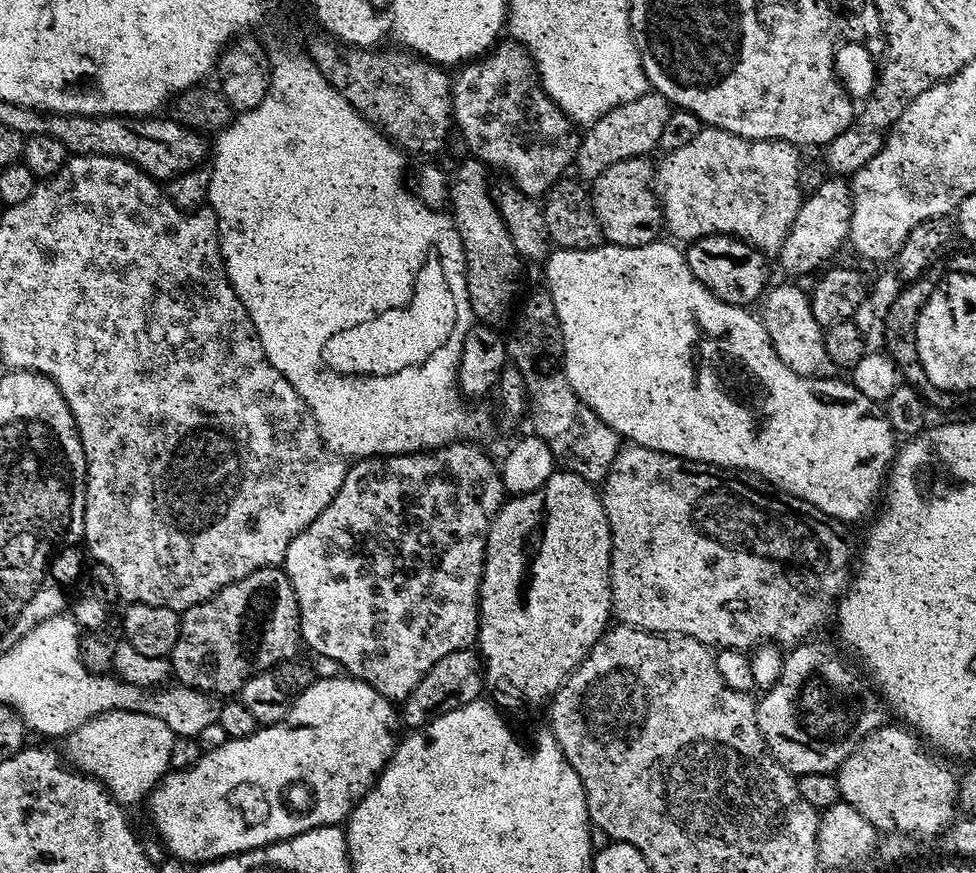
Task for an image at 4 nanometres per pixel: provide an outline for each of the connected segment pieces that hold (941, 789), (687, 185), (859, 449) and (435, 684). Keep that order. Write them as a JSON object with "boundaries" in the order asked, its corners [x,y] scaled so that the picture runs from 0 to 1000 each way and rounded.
{"boundaries":[[[[910,827],[897,834],[862,873],[855,885],[859,896],[861,915],[864,920],[875,923],[875,928],[879,928],[879,932],[883,932],[883,937],[890,939],[903,954],[921,953],[923,948],[940,950],[941,955],[955,952],[962,948],[963,944],[967,944],[971,935],[982,930],[981,885],[975,885],[974,877],[970,875],[972,872],[966,865],[952,859],[948,849],[935,835],[925,828],[917,828]]],[[[718,145],[711,163],[699,167],[699,172],[679,175],[670,192],[670,214],[680,239],[683,269],[700,277],[718,275],[720,270],[753,270],[784,291],[798,291],[822,233],[822,182],[816,174],[817,166],[803,160],[765,160],[739,147]]],[[[622,277],[602,285],[571,283],[556,304],[557,312],[561,315],[559,332],[566,339],[574,381],[578,388],[578,427],[588,451],[592,451],[592,456],[596,456],[596,460],[609,468],[612,477],[616,477],[629,494],[634,495],[640,505],[672,513],[686,522],[702,522],[704,527],[776,541],[782,550],[794,554],[800,564],[808,564],[838,580],[838,584],[850,589],[857,596],[874,598],[873,596],[883,595],[893,581],[899,581],[899,569],[907,558],[920,512],[919,496],[915,494],[907,468],[899,459],[887,456],[887,451],[883,451],[868,434],[822,432],[809,424],[809,419],[801,415],[801,410],[794,403],[784,368],[778,361],[775,363],[765,352],[737,344],[722,325],[715,323],[715,318],[707,309],[704,292],[698,285],[696,289],[692,278],[680,278],[649,284]]],[[[483,741],[465,745],[465,749],[457,749],[457,754],[445,758],[445,763],[436,767],[436,777],[432,777],[432,781],[428,781],[428,786],[424,786],[424,790],[413,798],[413,828],[415,825],[419,829],[417,833],[422,836],[432,834],[445,822],[461,813],[469,813],[469,809],[477,809],[493,801],[497,788],[493,753]]]]}

